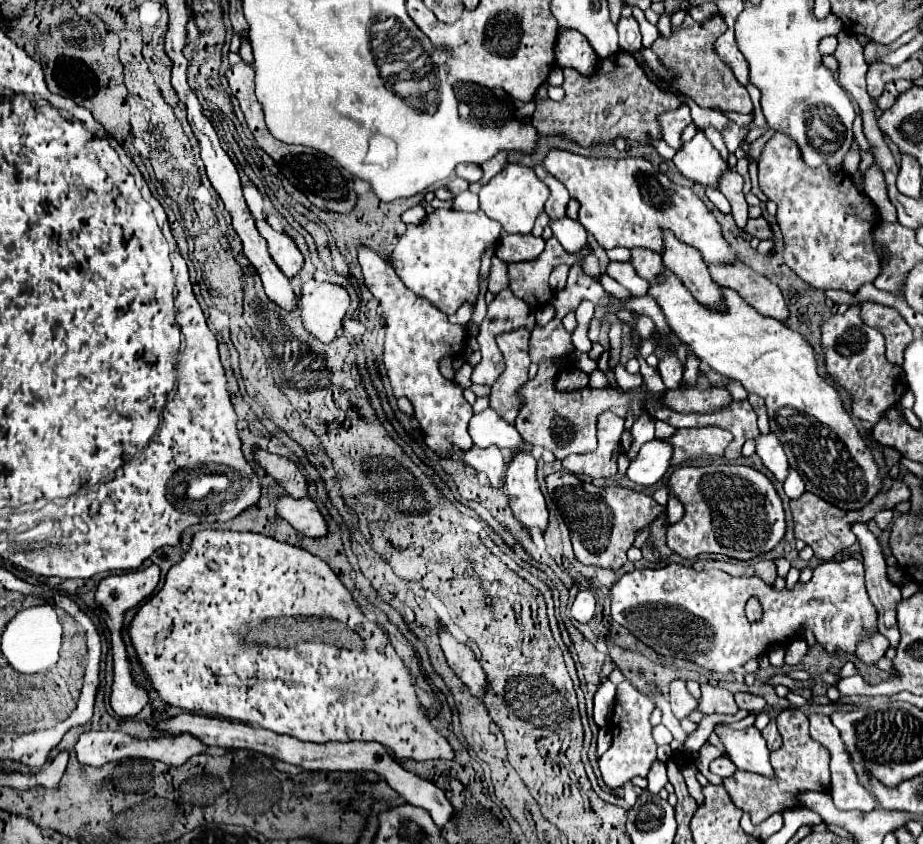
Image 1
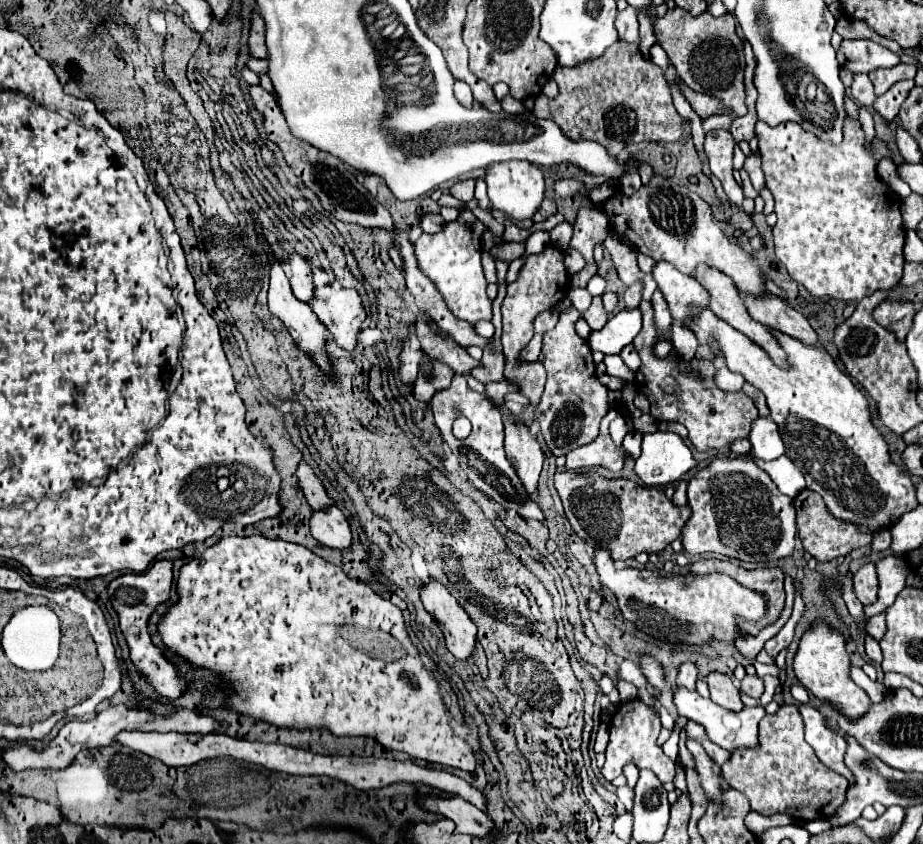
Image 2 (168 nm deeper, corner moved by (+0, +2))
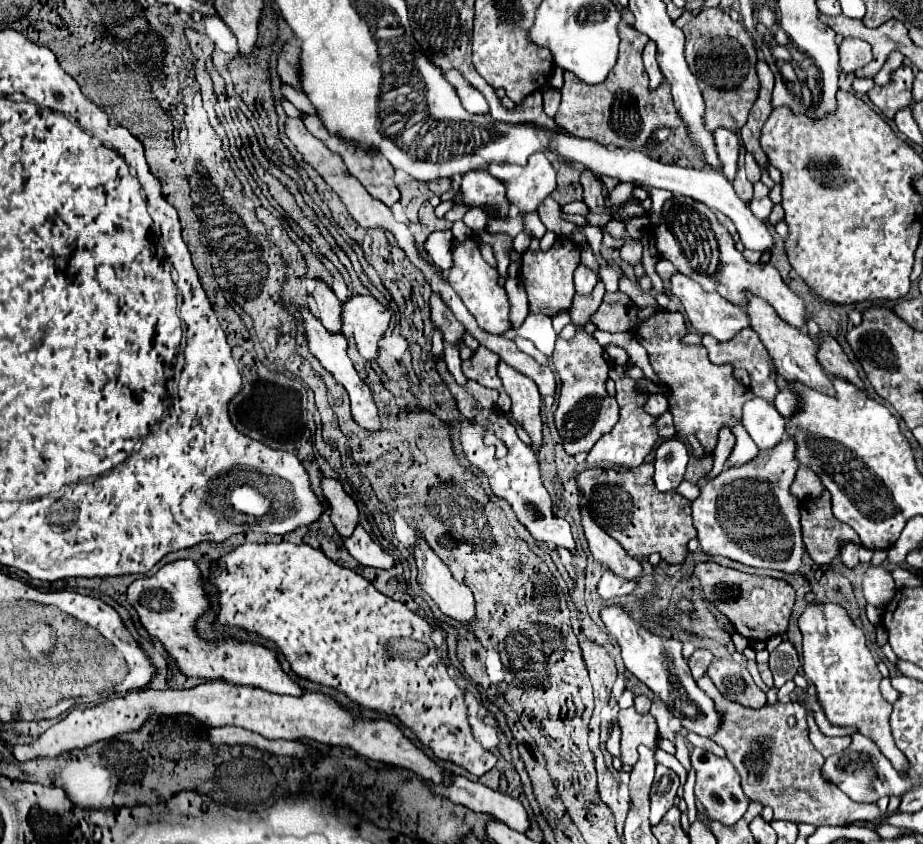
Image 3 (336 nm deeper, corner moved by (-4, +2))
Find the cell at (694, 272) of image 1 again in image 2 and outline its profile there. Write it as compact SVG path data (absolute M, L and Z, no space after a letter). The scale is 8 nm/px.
M699 267L697 279L699 279L699 283L701 283L703 287L707 287L709 295L711 295L711 311L713 311L717 317L725 319L731 327L735 327L737 331L741 331L743 335L747 335L753 343L757 343L759 347L763 347L763 349L767 351L767 355L771 357L771 361L773 361L777 367L781 367L781 369L789 367L787 355L785 355L785 351L781 349L781 345L777 343L777 339L775 339L775 335L771 333L771 329L765 327L765 325L761 325L759 321L755 321L755 319L747 313L747 307L745 307L745 303L743 303L743 299L741 299L741 295L739 295L739 289L737 289L737 285L735 285L735 281L733 281L731 277L723 275L723 273L719 273L719 271L711 269L711 267Z

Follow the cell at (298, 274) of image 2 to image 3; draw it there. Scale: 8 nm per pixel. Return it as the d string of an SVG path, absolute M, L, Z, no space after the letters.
M313 279L315 289L311 291L311 297L317 305L317 317L329 331L341 331L341 303L335 297L335 293L323 283L323 279Z

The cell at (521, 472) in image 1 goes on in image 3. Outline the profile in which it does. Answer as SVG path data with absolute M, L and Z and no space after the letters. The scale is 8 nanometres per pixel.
M499 363L499 377L505 393L511 397L511 417L527 431L531 437L531 449L537 451L541 447L541 395L537 385L505 363Z

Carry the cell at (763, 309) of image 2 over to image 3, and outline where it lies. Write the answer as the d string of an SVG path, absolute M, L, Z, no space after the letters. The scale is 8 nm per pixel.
M819 333L819 341L817 341L817 359L819 365L829 373L829 375L837 375L847 379L849 383L853 383L859 389L863 387L863 381L857 375L857 369L851 365L851 361L847 359L847 355L843 353L843 349L839 347L839 343L827 335L827 333Z

